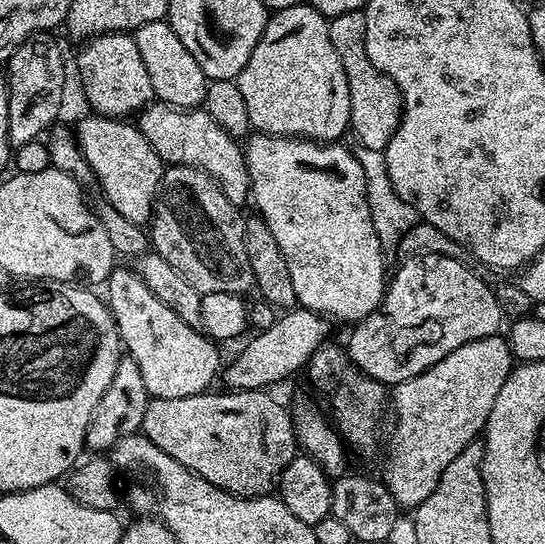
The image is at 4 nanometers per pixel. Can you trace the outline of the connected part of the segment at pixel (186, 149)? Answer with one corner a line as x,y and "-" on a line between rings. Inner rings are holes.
154,100
140,110
135,124
141,130
143,139
147,139
151,147
155,147
155,155
159,155
166,166
193,165
208,173
232,205
241,207
244,206
244,201
250,200
249,164
245,162
244,148
239,144
238,138
223,131
223,127
219,127
219,123
211,119
205,108
176,109
174,105

